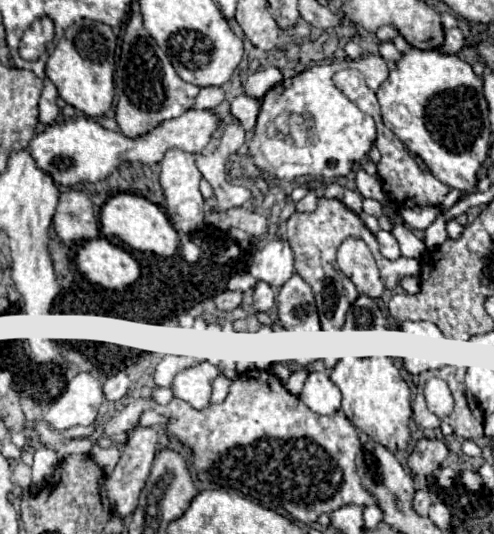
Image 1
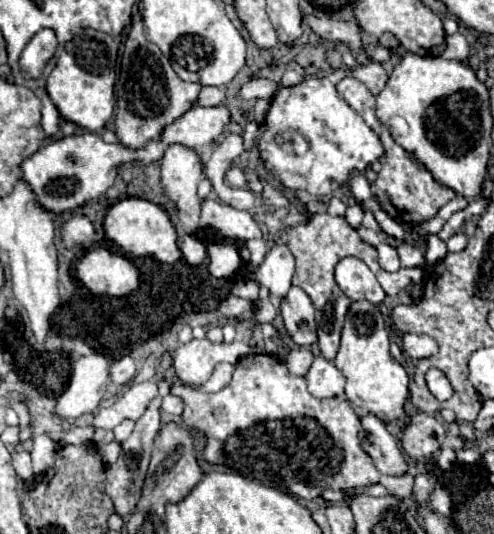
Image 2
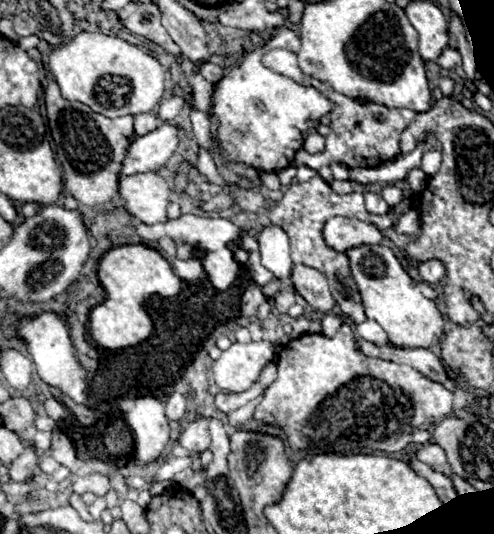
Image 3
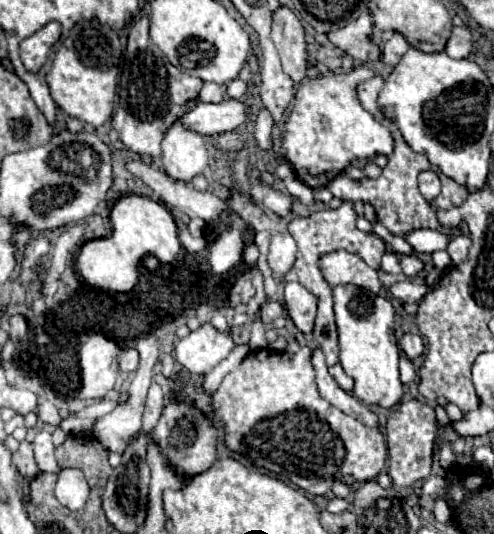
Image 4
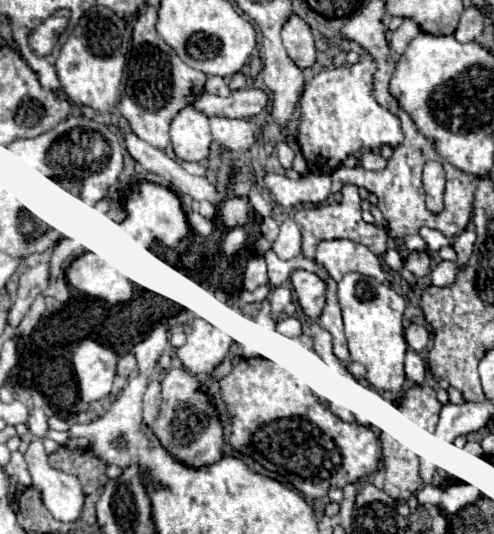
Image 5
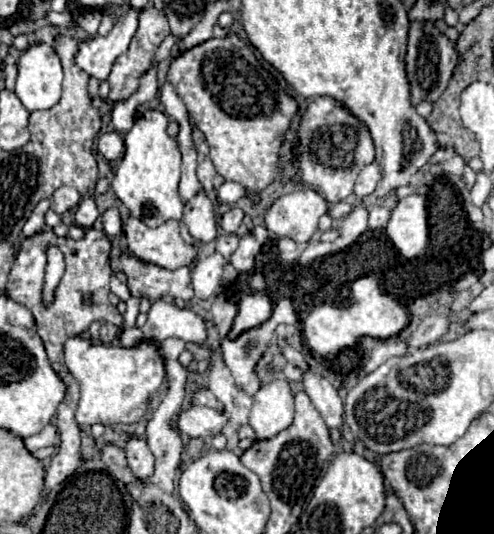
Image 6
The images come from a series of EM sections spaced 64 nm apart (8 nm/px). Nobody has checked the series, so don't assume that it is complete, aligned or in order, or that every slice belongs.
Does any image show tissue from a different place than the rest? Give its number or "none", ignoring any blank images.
none

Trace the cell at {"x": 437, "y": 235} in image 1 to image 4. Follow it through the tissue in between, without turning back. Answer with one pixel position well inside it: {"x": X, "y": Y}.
{"x": 442, "y": 259}

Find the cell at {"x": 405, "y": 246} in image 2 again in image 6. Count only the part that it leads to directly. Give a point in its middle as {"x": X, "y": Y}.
{"x": 86, "y": 213}

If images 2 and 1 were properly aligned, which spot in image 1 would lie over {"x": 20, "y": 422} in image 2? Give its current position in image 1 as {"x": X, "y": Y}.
{"x": 20, "y": 430}

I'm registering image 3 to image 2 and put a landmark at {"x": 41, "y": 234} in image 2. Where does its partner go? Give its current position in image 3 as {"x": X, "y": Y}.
{"x": 45, "y": 320}

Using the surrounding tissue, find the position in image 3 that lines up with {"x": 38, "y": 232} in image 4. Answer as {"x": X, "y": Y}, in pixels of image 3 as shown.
{"x": 42, "y": 319}

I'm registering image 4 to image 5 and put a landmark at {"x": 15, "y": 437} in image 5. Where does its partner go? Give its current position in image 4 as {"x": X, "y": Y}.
{"x": 23, "y": 425}

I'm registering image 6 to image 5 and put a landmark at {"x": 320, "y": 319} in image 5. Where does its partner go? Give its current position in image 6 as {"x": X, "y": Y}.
{"x": 201, "y": 188}

